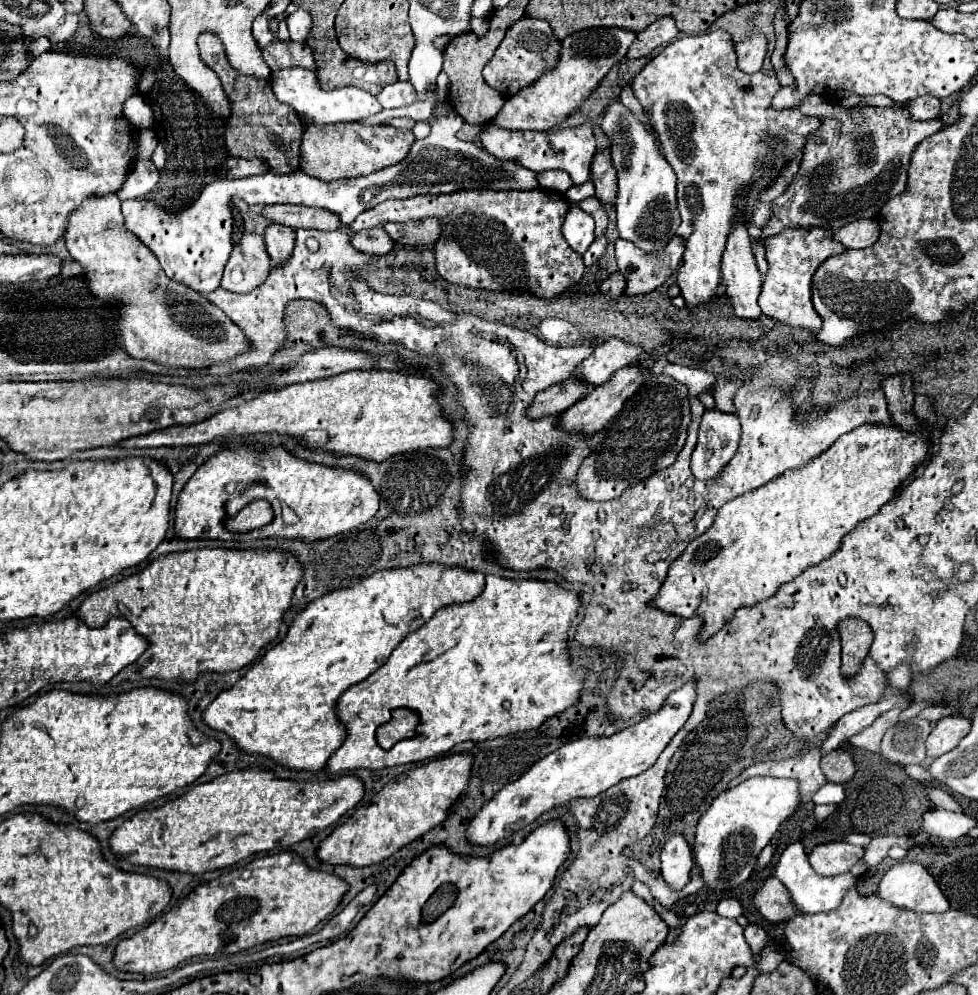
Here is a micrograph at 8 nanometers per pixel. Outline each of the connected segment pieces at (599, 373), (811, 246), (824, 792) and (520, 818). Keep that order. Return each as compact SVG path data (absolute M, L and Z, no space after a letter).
M613 337L601 345L597 345L593 349L593 353L579 365L579 371L575 375L581 377L583 381L587 381L589 385L597 387L597 385L609 381L609 377L617 369L621 369L629 363L635 363L641 353L643 353L641 345L627 343L623 339Z
M813 227L813 229L785 229L779 235L769 237L765 248L769 271L759 295L759 307L763 309L765 315L777 321L783 321L793 327L811 329L817 333L821 329L821 319L811 303L811 277L829 255L841 253L845 247L831 239L831 231Z
M825 783L815 795L813 795L813 803L815 805L829 805L829 803L841 803L845 799L843 793L843 785L835 785L835 783Z
M689 681L681 689L673 691L657 713L651 713L637 725L631 725L613 735L581 737L549 753L547 757L537 761L519 781L505 785L489 803L481 807L481 811L467 827L467 839L475 845L493 845L499 839L509 837L513 831L519 831L521 827L533 823L539 815L555 805L565 805L577 797L595 797L621 779L643 773L645 769L655 765L657 757L663 753L673 735L685 725L687 717L691 715L695 697L695 681Z

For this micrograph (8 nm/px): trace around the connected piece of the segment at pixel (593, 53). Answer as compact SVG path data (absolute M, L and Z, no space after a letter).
M615 27L583 29L571 37L565 37L561 41L559 65L551 73L539 77L531 87L507 99L503 109L491 123L511 131L547 131L559 125L599 85L599 81L609 73L609 69L625 59L627 49L635 39L637 39L635 31Z

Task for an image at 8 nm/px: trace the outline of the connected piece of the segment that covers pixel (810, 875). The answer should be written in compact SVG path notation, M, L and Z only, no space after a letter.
M791 843L779 857L779 863L773 871L773 875L783 881L783 885L789 889L793 903L797 905L797 909L805 911L805 913L827 913L831 909L837 909L843 901L843 897L847 895L849 889L853 889L857 885L857 877L853 873L845 873L845 875L833 875L833 877L823 877L819 873L815 873L811 869L811 863L803 851L801 843Z

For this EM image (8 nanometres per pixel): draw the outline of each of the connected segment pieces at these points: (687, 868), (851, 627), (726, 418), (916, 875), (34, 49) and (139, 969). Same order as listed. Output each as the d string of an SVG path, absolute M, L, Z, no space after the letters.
M673 835L661 851L661 875L669 889L681 891L689 883L689 873L693 869L691 847L681 835Z
M845 619L839 623L843 659L841 673L851 679L861 669L865 657L869 655L869 647L873 643L873 633L869 625L861 619Z
M707 409L699 425L699 441L691 457L695 479L715 477L735 455L741 439L739 417L717 409Z
M897 863L881 879L877 897L915 913L943 913L949 901L921 863Z
M39 37L39 39L33 39L33 41L31 41L29 51L31 51L33 57L37 57L37 55L49 51L49 47L51 47L51 41L47 41L47 37Z
M283 851L275 855L257 857L251 863L233 869L211 883L191 887L189 893L185 893L171 911L167 911L163 917L149 923L147 927L143 927L129 939L123 939L117 945L113 963L121 971L149 975L149 973L161 973L161 971L173 969L191 957L223 957L223 955L247 951L255 945L261 945L273 939L301 937L301 935L311 933L321 921L325 921L341 903L347 891L349 891L347 881L343 881L341 877L333 873L311 869L295 851Z

